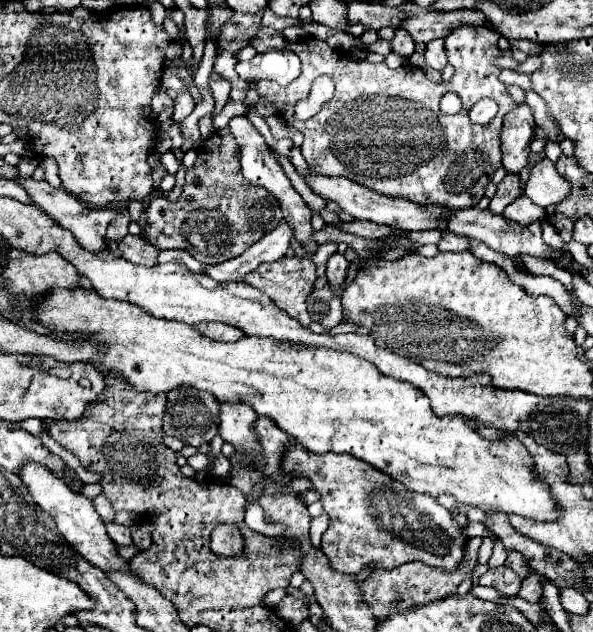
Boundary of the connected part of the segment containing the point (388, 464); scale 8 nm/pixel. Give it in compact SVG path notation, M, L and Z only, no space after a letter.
M55 288L55 292L47 292L47 296L41 296L37 302L35 302L35 308L31 308L31 314L35 316L35 320L39 320L39 324L43 324L45 328L49 328L51 332L57 332L55 336L51 336L51 338L55 338L55 340L59 340L59 342L71 342L71 344L85 344L85 342L91 342L91 344L95 344L99 350L97 350L97 358L93 358L91 360L91 366L95 366L99 372L105 372L105 374L117 374L117 376L123 376L123 380L127 380L127 384L131 384L133 388L135 388L135 392L155 392L155 394L167 394L167 392L171 392L171 390L175 390L175 388L181 388L181 386L191 386L191 388L199 388L199 390L203 390L203 392L211 392L213 396L215 396L215 400L217 402L227 402L227 404L247 404L247 406L251 406L259 416L267 416L267 418L271 418L271 420L275 420L275 424L283 430L283 432L287 432L289 436L293 436L295 440L299 440L299 444L303 446L303 448L307 448L307 450L311 450L311 452L315 452L315 454L325 454L325 452L335 452L335 454L349 454L349 456L355 456L355 458L359 458L359 460L363 460L363 462L367 462L367 464L371 464L371 466L375 466L377 470L381 470L381 472L387 472L391 478L395 478L397 482L401 482L405 488L409 488L411 492L421 492L421 494L429 494L429 496L441 496L441 494L451 494L451 496L455 496L461 504L467 504L467 506L475 506L475 508L481 508L481 510L485 510L485 512L491 512L491 510L501 510L501 512L507 512L507 514L521 514L521 516L527 516L527 518L533 518L533 520L557 520L559 518L559 508L555 506L555 498L551 496L551 492L549 492L549 488L547 488L547 484L545 482L541 482L537 476L535 476L535 472L531 470L531 456L527 454L527 450L525 450L525 446L523 444L519 444L519 440L513 436L513 434L507 434L507 436L503 436L501 440L485 440L485 438L481 438L479 434L477 434L477 426L471 422L471 420L465 420L463 416L443 416L443 418L439 418L439 416L435 416L433 414L433 410L431 410L431 404L429 404L429 400L427 400L427 396L423 394L423 392L419 392L419 388L415 388L413 384L407 384L407 382L401 382L401 380L393 380L393 378L389 378L389 376L383 376L383 374L379 374L379 370L371 364L371 362L367 362L367 360L361 360L361 358L357 358L357 356L353 356L353 354L347 354L347 352L335 352L335 350L327 350L327 348L313 348L313 346L305 346L305 344L293 344L293 342L279 342L279 340L271 340L271 338L257 338L257 336L243 336L241 340L237 340L237 342L213 342L213 340L207 340L207 338L203 338L193 326L187 326L187 324L179 324L177 320L163 320L163 318L155 318L155 316L151 316L151 314L147 314L147 312L143 312L139 306L135 306L135 304L127 304L127 302L121 302L121 300L103 300L101 296L97 296L97 292L95 290L87 290L87 288L71 288L71 292L67 292L67 288Z

